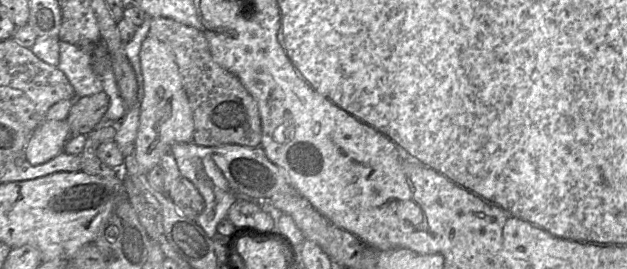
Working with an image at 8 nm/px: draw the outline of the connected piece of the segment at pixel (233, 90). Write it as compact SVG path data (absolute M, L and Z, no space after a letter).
M170 18L150 19L148 35L165 43L172 50L180 73L183 89L192 111L193 142L198 146L214 147L239 144L261 146L261 118L256 101L239 79L215 63L204 35L191 26Z

